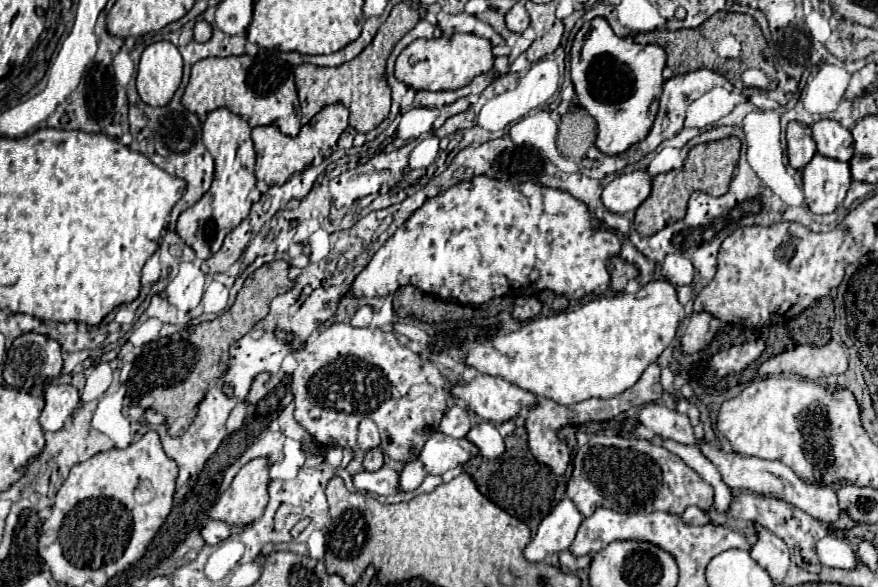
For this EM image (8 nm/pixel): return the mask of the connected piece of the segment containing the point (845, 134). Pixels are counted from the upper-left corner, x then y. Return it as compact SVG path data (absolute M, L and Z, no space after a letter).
M820 120L812 126L812 138L818 146L818 154L848 162L854 154L854 142L850 130L842 128L836 120Z

